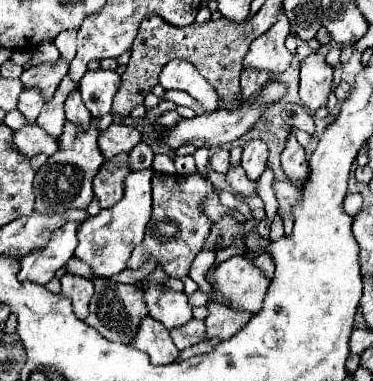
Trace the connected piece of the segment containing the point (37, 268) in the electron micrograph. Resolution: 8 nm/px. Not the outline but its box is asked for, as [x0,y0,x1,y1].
[18,223,82,285]

